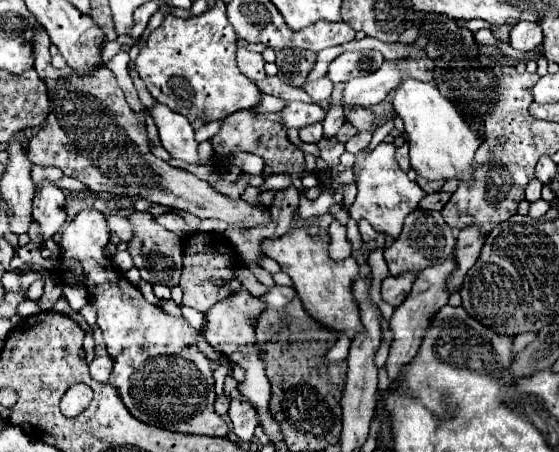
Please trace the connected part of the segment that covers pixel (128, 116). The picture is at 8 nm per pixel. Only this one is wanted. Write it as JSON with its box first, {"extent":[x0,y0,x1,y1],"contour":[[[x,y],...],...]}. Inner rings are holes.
{"extent":[29,28,271,226],"contour":[[[43,28],[35,32],[35,70],[49,88],[51,112],[41,132],[29,142],[31,162],[37,166],[55,166],[65,176],[77,178],[93,194],[109,192],[115,196],[139,196],[155,204],[163,204],[175,210],[185,210],[197,218],[217,218],[227,224],[263,226],[271,214],[259,204],[251,206],[245,200],[231,200],[207,182],[199,180],[185,170],[173,168],[169,162],[155,158],[149,150],[147,130],[137,124],[133,110],[129,108],[115,74],[101,66],[91,76],[79,76],[69,66],[57,70],[51,66],[49,36]]]}

